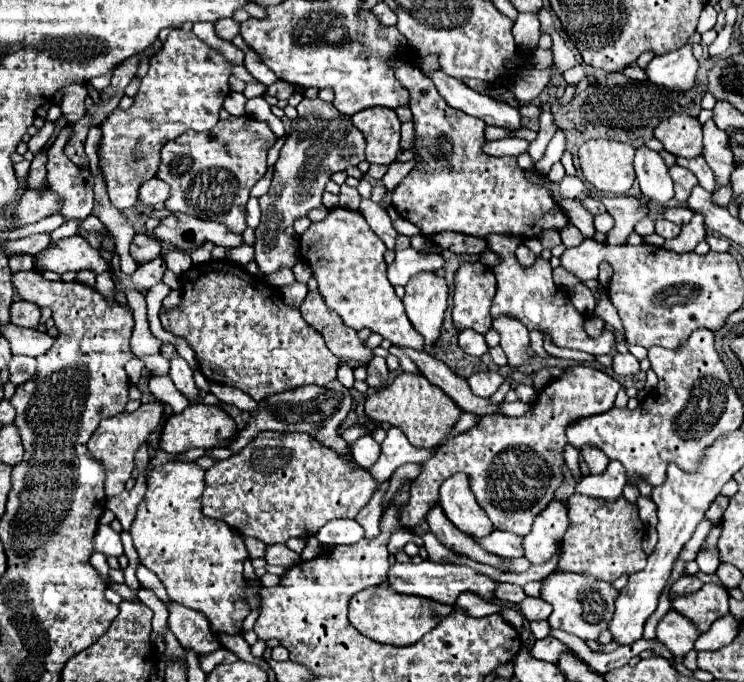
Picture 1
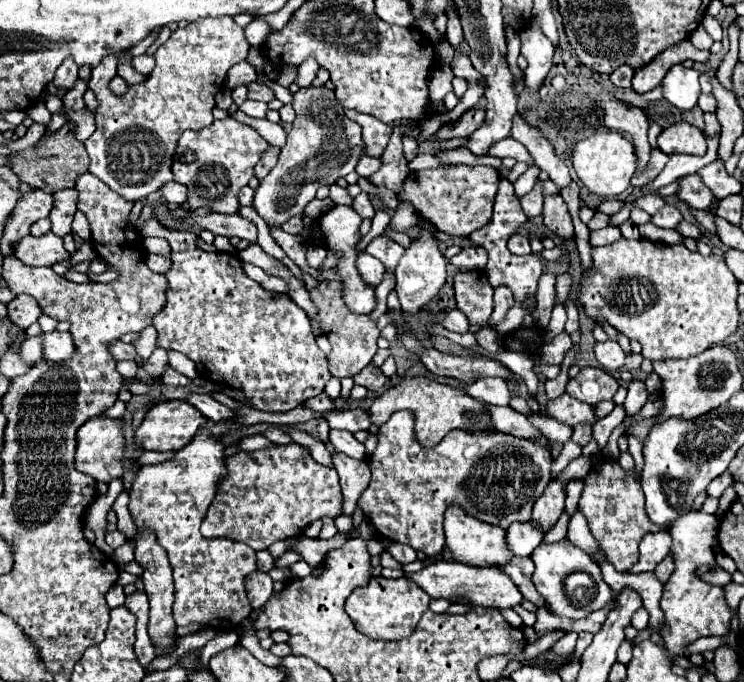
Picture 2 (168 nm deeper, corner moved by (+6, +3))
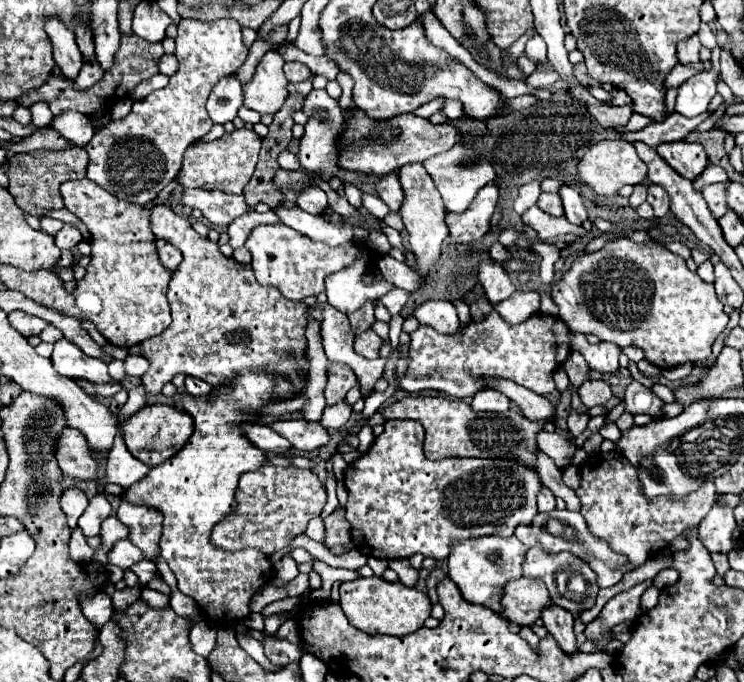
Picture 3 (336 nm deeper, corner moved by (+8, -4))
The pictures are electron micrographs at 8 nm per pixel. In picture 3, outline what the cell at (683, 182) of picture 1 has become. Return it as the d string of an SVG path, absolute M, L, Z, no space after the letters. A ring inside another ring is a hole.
M708 184L702 190L704 200L708 202L708 208L712 216L718 220L722 214L726 214L728 204L726 204L726 184Z

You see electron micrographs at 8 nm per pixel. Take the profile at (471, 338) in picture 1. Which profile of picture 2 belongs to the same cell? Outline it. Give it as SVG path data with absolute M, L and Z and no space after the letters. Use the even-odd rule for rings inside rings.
M450 309L446 313L440 313L434 317L442 327L446 327L448 331L456 331L456 333L466 333L468 331L468 319L464 317L464 313L460 309Z

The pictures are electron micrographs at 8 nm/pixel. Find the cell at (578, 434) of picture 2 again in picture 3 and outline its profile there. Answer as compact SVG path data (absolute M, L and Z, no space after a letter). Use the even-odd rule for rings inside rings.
M572 410L570 416L568 416L568 430L570 430L570 434L572 436L580 436L586 430L588 420L590 420L588 414L580 414L580 412Z

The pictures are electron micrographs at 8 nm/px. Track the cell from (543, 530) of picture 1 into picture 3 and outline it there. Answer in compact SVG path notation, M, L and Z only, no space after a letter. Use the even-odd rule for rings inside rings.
M542 488L538 494L538 512L552 512L556 510L556 498L548 488Z

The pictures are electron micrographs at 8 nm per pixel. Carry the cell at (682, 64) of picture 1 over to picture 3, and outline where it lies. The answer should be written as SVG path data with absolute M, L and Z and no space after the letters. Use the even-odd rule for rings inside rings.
M702 70L700 74L680 84L676 96L676 112L686 118L700 116L702 112L706 112L714 94L716 94L716 72Z

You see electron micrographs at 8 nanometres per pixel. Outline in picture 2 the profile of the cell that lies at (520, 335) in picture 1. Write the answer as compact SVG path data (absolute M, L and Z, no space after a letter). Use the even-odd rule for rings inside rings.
M496 287L494 289L494 313L492 313L492 319L490 319L490 327L494 327L496 323L500 323L506 315L506 311L512 307L514 303L514 297L512 297L512 291L508 287Z

